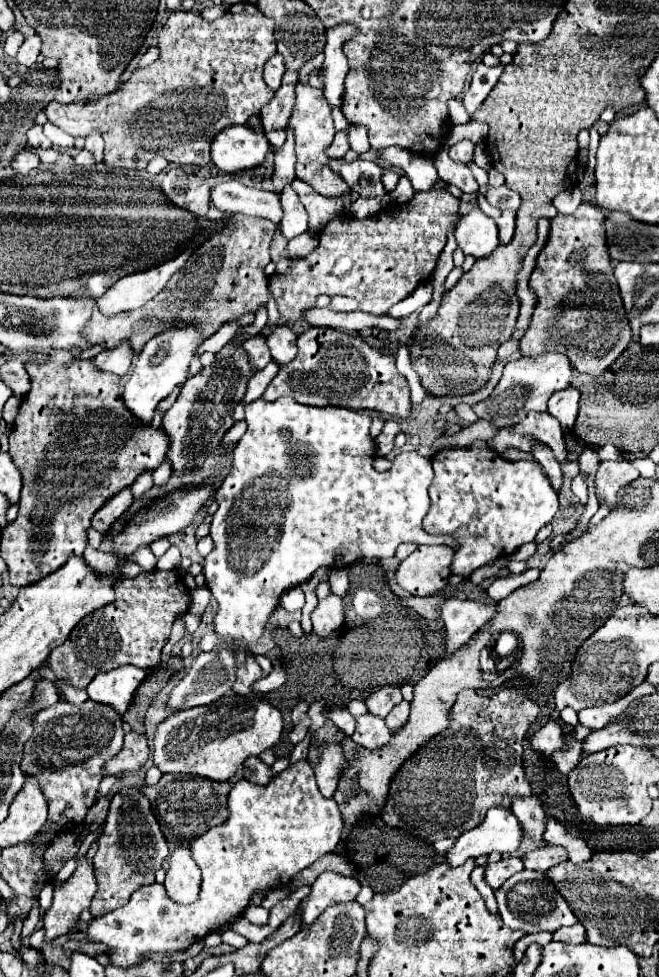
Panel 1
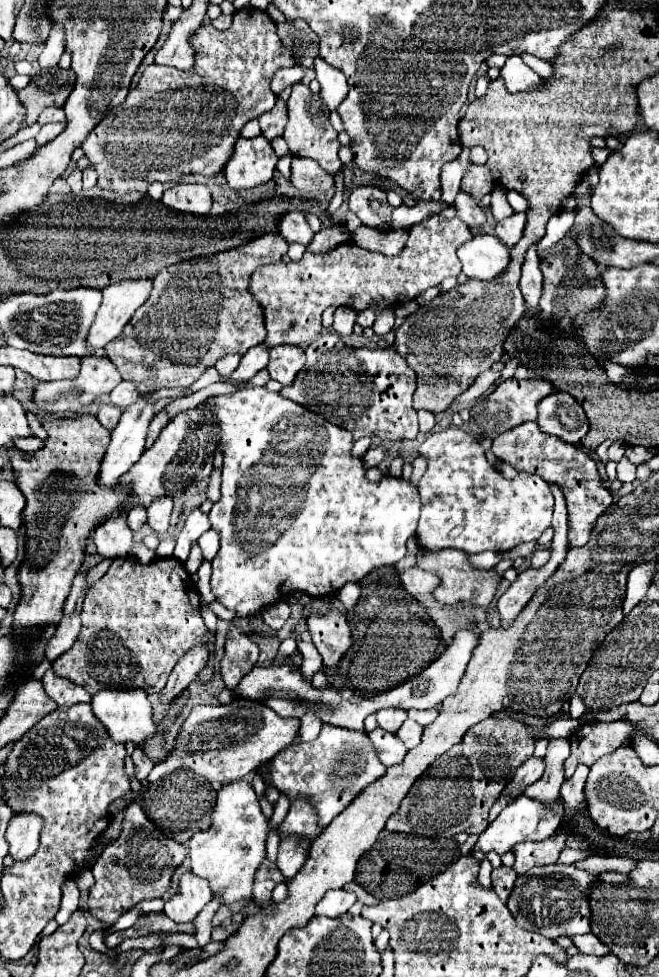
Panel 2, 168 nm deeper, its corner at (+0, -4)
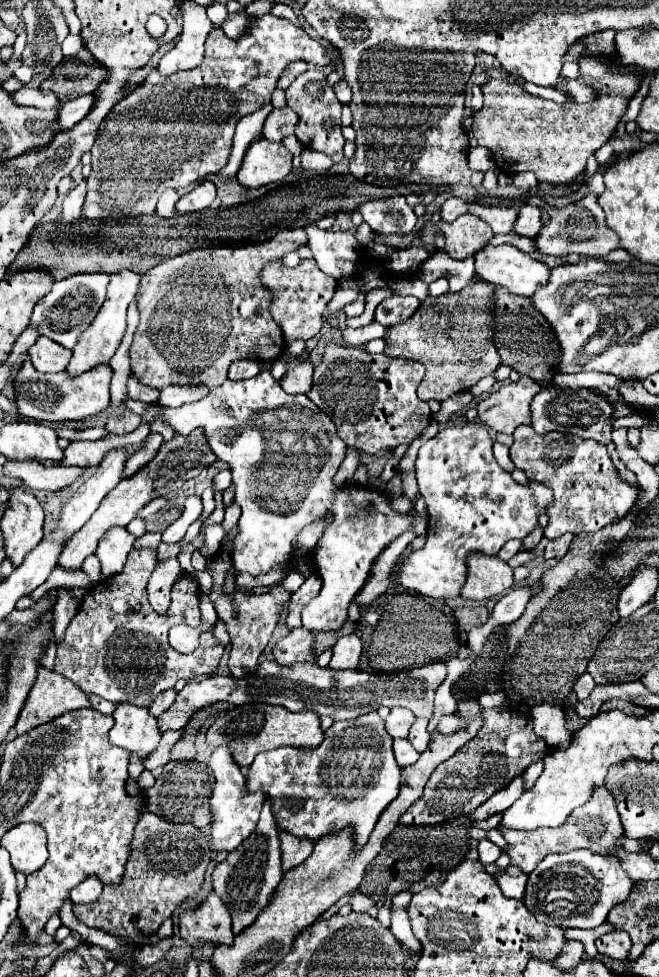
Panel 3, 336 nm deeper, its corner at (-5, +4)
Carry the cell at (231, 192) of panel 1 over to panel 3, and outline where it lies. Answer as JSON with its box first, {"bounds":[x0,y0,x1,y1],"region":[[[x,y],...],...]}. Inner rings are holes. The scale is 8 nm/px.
{"bounds":[303,223,359,279],"region":[[[315,223],[303,227],[309,237],[309,249],[321,271],[335,279],[347,279],[355,271],[355,259],[359,259],[359,243],[351,231],[337,233],[319,229]]]}

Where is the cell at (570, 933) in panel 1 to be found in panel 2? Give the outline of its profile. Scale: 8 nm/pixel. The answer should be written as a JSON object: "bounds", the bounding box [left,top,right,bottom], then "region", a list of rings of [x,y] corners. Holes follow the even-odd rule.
{"bounds":[572,933,610,955],"region":[[[594,933],[576,935],[576,937],[572,937],[572,941],[576,943],[576,949],[586,955],[608,955],[610,953],[610,949]]]}

